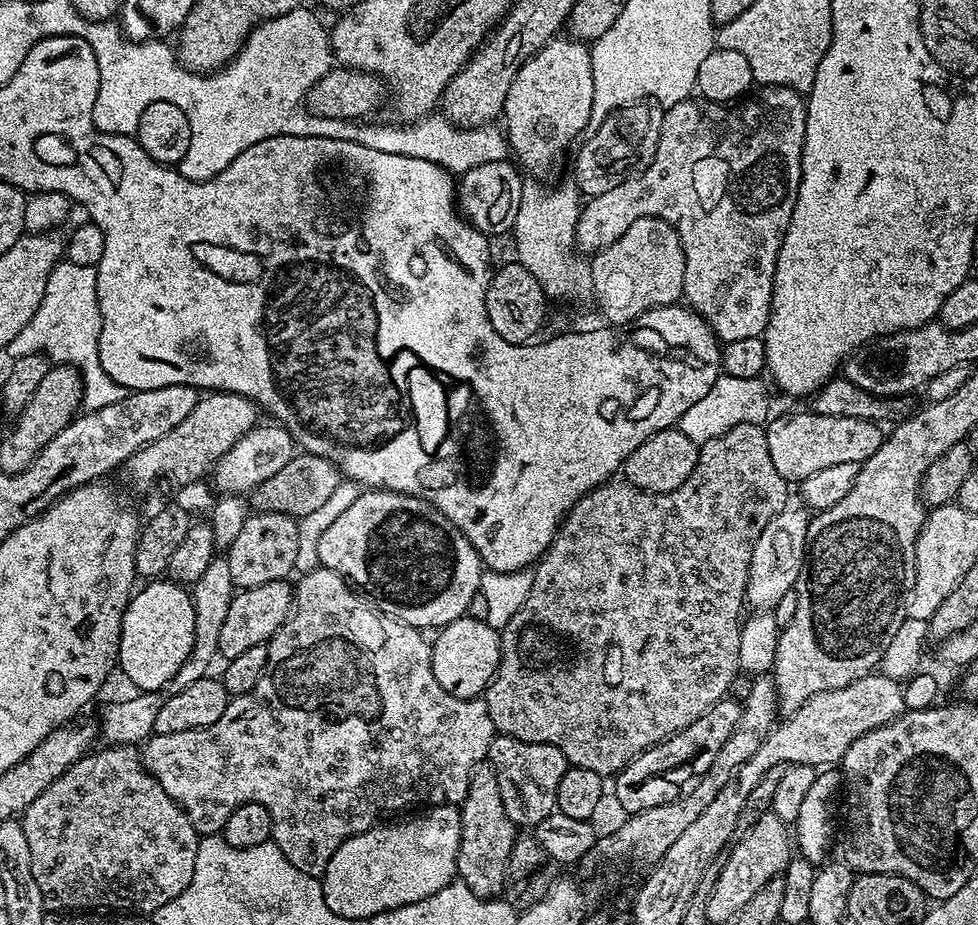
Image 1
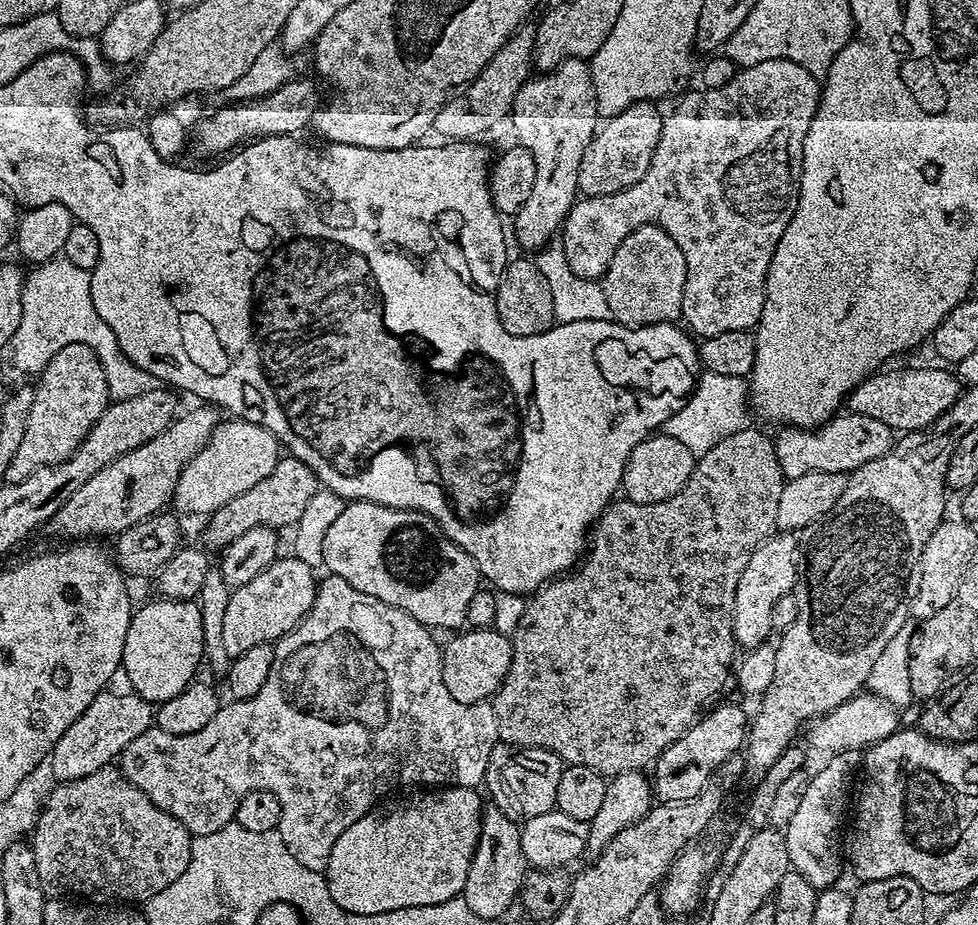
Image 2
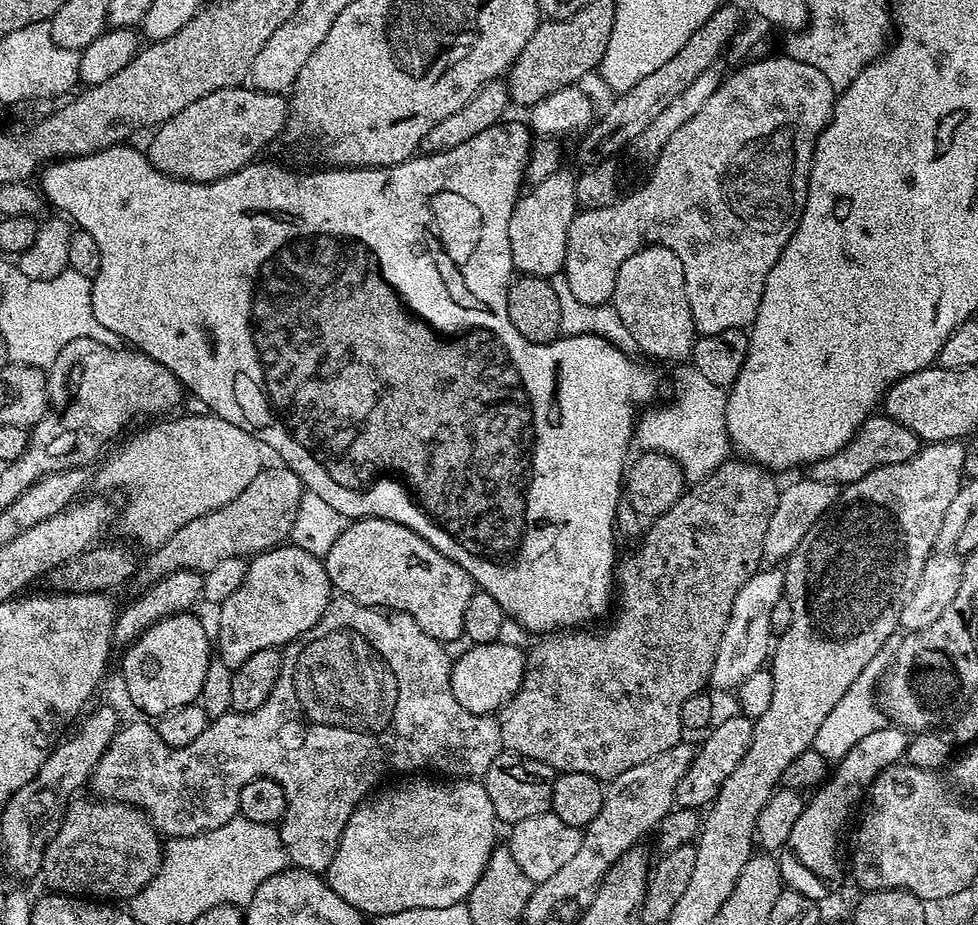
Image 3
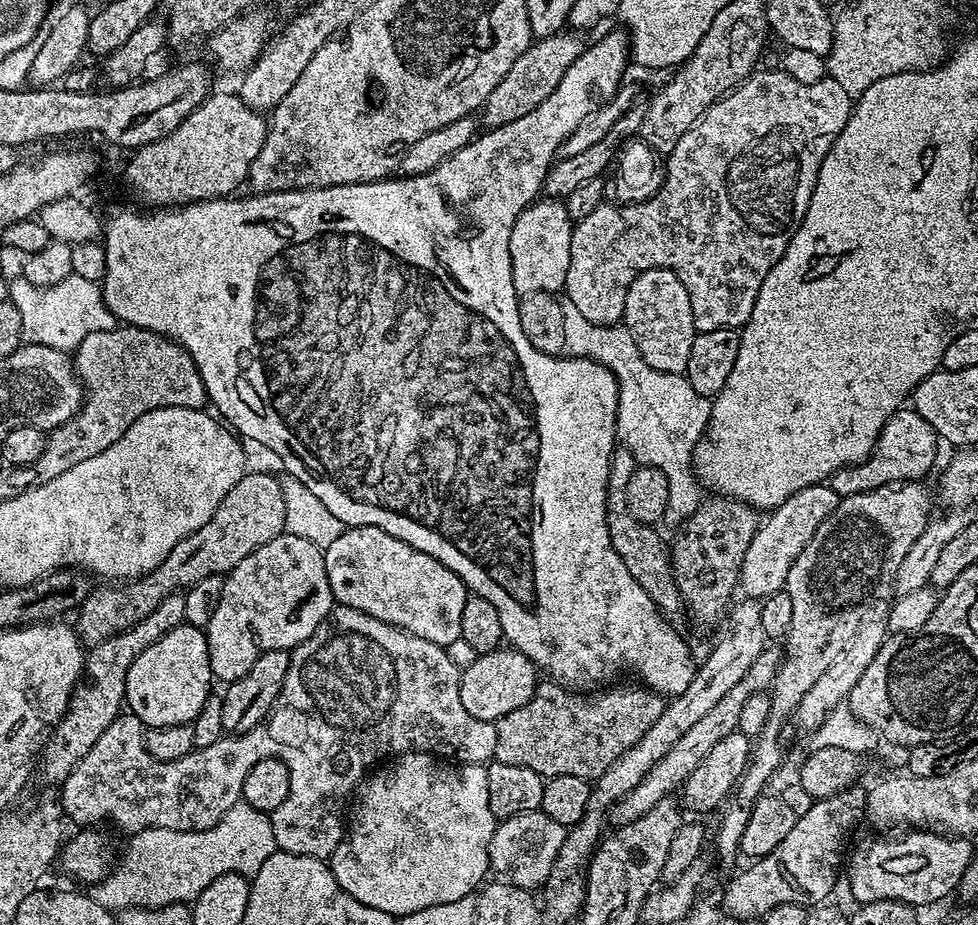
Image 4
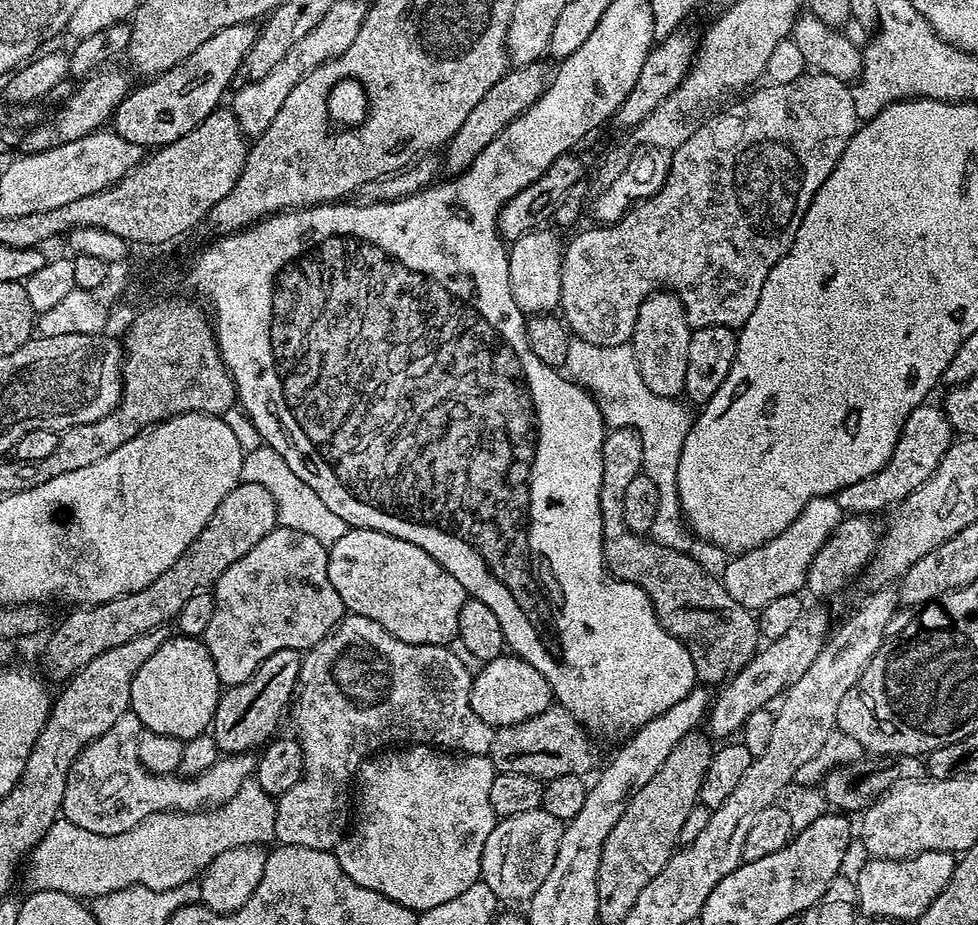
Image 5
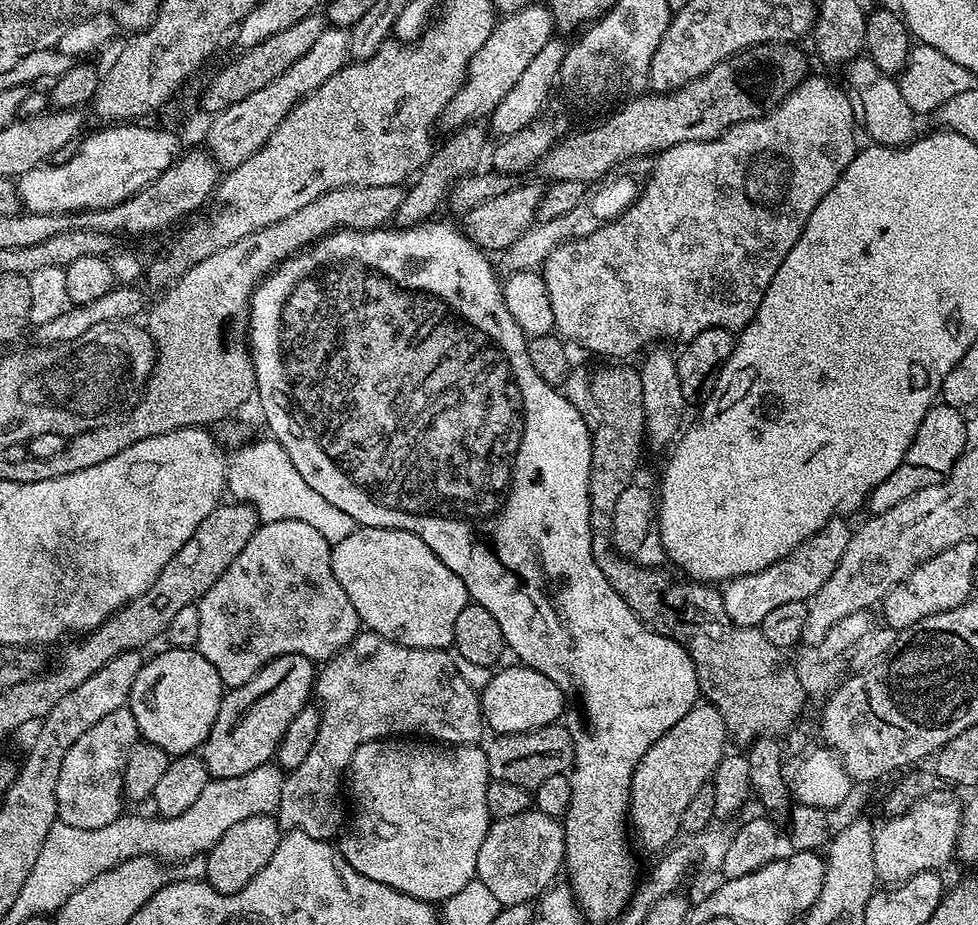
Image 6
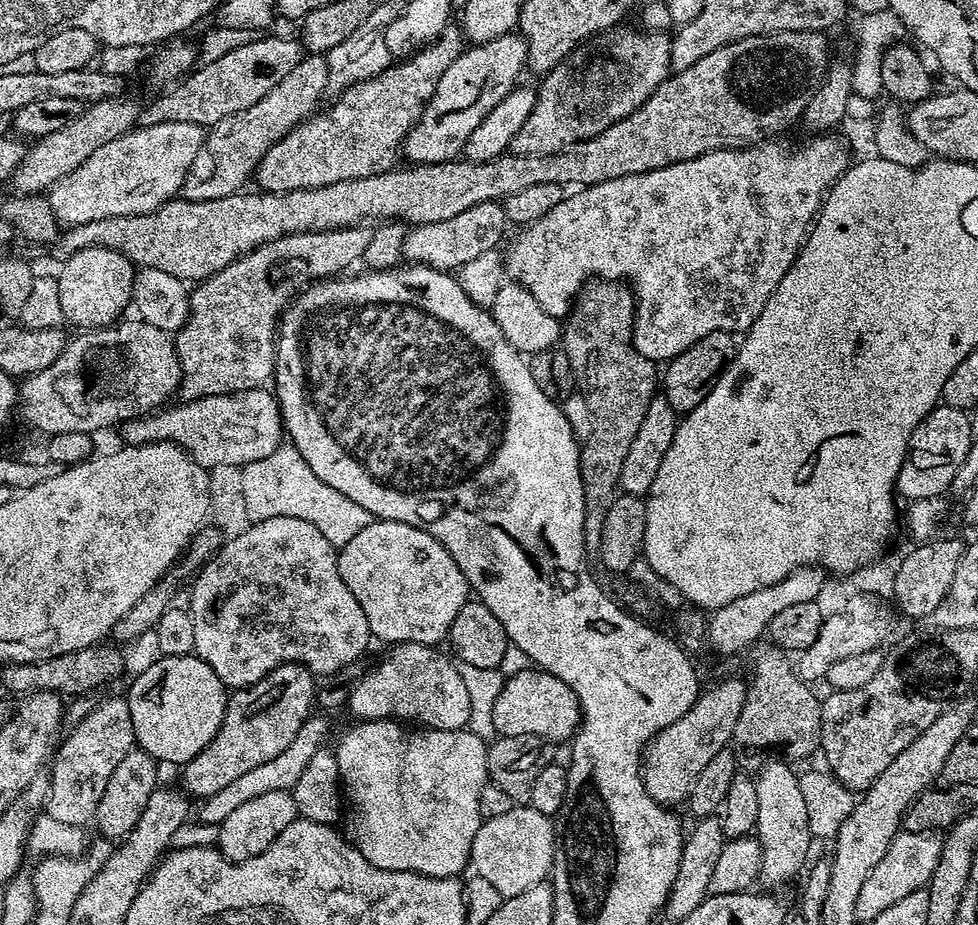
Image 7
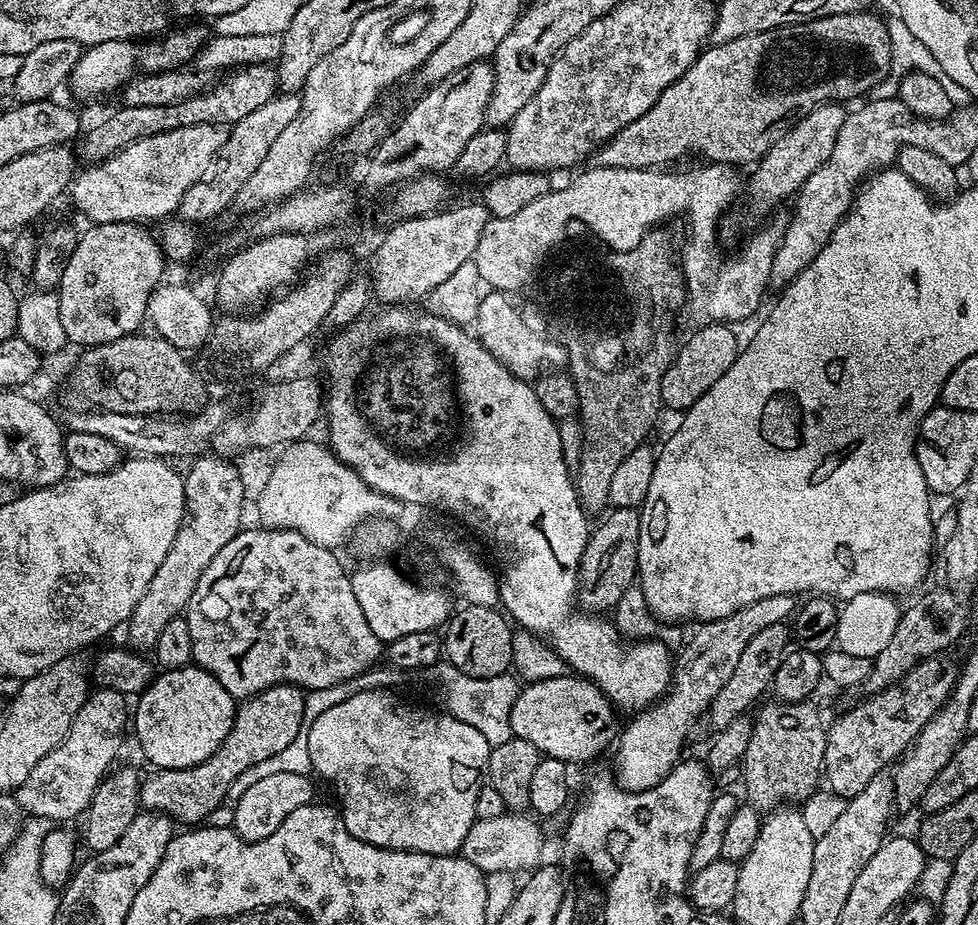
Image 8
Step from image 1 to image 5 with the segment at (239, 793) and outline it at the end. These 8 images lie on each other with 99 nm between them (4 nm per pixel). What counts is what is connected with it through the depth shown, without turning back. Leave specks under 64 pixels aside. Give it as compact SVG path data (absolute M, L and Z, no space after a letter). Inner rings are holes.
M351 614L345 615L344 619L336 624L332 632L326 634L326 638L322 638L322 642L318 642L313 648L307 649L303 653L300 662L296 695L290 705L290 720L292 716L292 724L296 727L294 735L299 740L302 746L302 754L304 755L304 778L297 782L295 786L292 799L294 798L296 808L290 809L288 816L292 820L297 820L298 823L304 824L302 843L314 848L321 842L328 842L324 840L332 839L332 842L336 842L341 839L342 831L340 832L340 824L336 821L344 812L344 808L340 803L343 802L344 795L347 792L349 795L350 785L353 783L360 765L368 759L370 753L375 754L399 742L404 746L427 744L441 750L455 750L457 753L466 756L489 755L492 750L496 729L491 728L486 722L482 722L482 718L478 718L478 714L474 714L474 706L470 706L472 677L473 673L468 672L465 666L462 666L458 658L451 653L448 646L443 644L411 644L410 642L402 642L398 638L394 638L394 634L390 634L390 630L378 626L378 622L374 622L370 618L362 618L361 616ZM132 711L122 714L106 734L90 742L78 754L66 778L60 811L63 819L90 830L90 834L113 836L134 830L142 818L159 812L199 812L226 803L255 773L257 757L252 754L224 754L205 772L185 778L180 774L147 772L138 758L140 719Z

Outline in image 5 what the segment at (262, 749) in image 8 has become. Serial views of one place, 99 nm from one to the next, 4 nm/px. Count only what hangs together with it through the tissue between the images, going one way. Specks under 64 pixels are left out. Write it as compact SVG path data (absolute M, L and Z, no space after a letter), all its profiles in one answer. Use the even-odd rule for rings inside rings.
M295 648L278 650L278 654L270 654L270 658L266 658L266 662L262 662L246 682L233 684L221 691L210 729L221 753L248 754L277 735L276 727L283 716L285 719L296 695L301 659L301 653Z

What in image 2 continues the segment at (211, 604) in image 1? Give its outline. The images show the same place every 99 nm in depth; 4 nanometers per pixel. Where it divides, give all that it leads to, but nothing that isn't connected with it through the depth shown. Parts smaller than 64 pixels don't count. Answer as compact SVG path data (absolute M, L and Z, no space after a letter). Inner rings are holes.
M111 690L100 692L90 707L54 748L51 754L54 776L59 783L72 784L97 775L98 770L111 765L118 752L144 730L153 727L154 710L127 692L114 694Z

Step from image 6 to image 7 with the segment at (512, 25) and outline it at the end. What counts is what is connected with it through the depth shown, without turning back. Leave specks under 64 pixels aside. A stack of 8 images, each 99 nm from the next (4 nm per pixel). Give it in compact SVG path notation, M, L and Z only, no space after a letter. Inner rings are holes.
M520 34L494 38L485 44L465 47L438 82L430 102L420 115L420 120L410 130L402 149L409 161L418 164L437 164L457 159L470 138L470 130L498 106L517 87L520 71L525 71L528 58L528 42Z

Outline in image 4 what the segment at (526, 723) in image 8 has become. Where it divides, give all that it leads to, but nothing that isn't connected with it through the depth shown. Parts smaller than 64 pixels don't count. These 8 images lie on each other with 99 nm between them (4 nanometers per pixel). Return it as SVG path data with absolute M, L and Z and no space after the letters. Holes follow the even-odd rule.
M500 646L495 652L477 655L476 660L461 671L462 706L466 706L474 718L495 722L510 714L510 710L526 706L536 692L537 683L538 669L532 660L511 646Z

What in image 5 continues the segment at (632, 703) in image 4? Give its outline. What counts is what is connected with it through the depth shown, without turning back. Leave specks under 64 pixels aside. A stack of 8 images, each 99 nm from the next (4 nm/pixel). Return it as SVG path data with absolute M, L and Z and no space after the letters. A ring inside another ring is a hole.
M553 706L526 722L497 728L490 755L497 772L530 774L541 782L547 782L562 778L562 774L587 777L588 771L597 767L592 744L593 737L584 731L583 726L567 710Z

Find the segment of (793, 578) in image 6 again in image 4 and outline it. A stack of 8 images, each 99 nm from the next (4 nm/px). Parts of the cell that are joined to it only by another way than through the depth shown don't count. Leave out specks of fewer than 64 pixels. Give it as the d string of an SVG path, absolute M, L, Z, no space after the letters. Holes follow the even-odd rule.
M825 482L806 486L798 490L798 494L786 498L786 502L771 509L767 513L768 520L766 516L760 527L756 529L750 547L742 560L739 587L742 592L744 588L743 595L748 598L763 598L775 592L785 591L790 566L794 566L806 542L814 538L814 530L822 526L824 519L838 507L841 499L842 497L834 494L832 487Z

